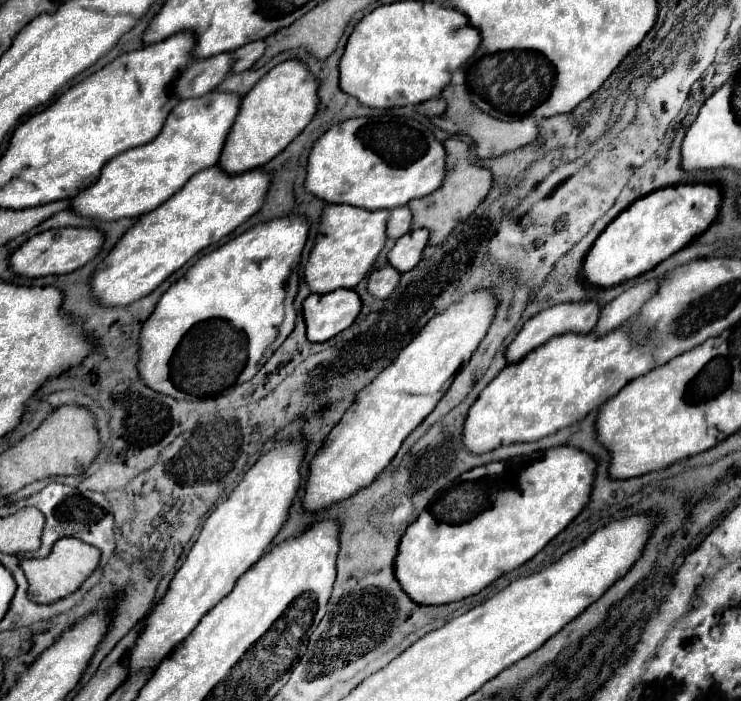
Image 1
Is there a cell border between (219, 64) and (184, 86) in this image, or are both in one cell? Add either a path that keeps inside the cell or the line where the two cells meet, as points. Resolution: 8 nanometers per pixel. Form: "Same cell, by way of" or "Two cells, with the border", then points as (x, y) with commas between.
Same cell, by way of (197, 69), (184, 84)

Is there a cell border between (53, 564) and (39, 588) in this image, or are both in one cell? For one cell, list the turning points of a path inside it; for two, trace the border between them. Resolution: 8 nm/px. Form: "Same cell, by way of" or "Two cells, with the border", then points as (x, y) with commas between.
Same cell, by way of (41, 573)

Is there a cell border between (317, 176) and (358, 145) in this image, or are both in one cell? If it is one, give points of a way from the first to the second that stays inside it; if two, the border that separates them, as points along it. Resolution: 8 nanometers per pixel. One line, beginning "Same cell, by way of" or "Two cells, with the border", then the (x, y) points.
Same cell, by way of (318, 162)

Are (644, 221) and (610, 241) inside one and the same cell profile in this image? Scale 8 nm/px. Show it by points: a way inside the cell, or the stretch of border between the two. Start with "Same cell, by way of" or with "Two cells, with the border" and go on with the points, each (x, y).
Same cell, by way of (639, 245), (608, 250)

